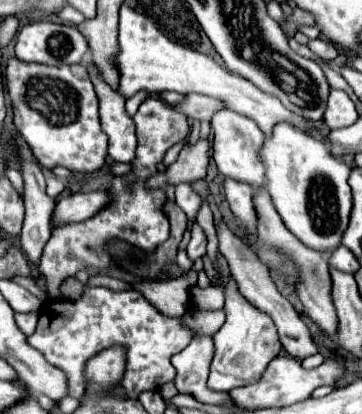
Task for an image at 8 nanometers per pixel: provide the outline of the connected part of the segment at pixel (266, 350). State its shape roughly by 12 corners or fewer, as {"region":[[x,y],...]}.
{"region":[[226,281],[208,387],[258,381],[280,355],[272,317]]}

